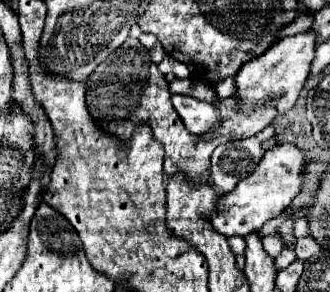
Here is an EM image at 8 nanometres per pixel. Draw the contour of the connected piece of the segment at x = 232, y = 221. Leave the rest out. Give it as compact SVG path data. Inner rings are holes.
M277 145L269 151L265 151L261 163L255 167L255 171L245 177L243 181L237 183L237 187L229 193L225 193L217 201L217 209L207 217L213 229L225 237L245 237L279 213L283 213L293 197L301 189L301 173L303 173L305 161L303 161L303 151L295 145Z

